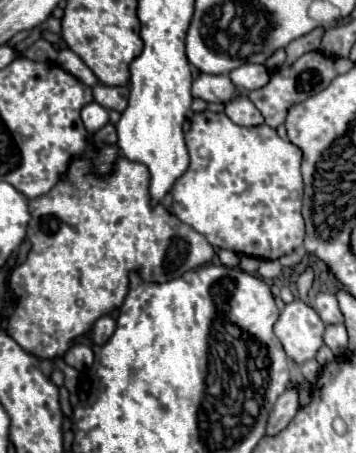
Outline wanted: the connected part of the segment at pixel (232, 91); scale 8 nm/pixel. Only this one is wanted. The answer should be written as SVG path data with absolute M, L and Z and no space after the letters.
M202 73L192 83L192 95L208 103L226 103L226 99L234 99L234 95L238 95L238 87L230 81L228 75Z

